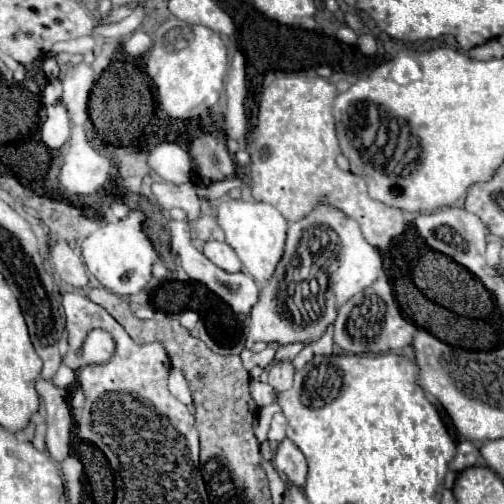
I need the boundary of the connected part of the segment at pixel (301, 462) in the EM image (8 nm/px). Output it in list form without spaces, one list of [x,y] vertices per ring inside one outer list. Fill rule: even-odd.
[[[285,438],[279,444],[275,458],[273,458],[273,464],[275,464],[277,472],[283,472],[287,476],[289,482],[303,488],[305,478],[307,478],[307,462],[305,462],[303,452],[289,438]]]

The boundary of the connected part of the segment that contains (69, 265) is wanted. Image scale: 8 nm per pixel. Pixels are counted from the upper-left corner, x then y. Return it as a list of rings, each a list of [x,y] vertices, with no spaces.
[[[65,240],[51,246],[51,264],[59,278],[75,288],[85,288],[89,284],[87,266],[77,250],[73,250]]]

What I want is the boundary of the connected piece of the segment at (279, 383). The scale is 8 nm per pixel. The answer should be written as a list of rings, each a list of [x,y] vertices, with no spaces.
[[[281,360],[281,362],[275,362],[269,370],[269,384],[275,388],[275,390],[289,390],[291,384],[293,384],[293,376],[295,376],[295,368],[291,362],[287,360]]]

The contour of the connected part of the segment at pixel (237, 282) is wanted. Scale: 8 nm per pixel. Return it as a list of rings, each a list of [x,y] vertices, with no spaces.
[[[171,220],[171,222],[169,222],[169,232],[171,232],[171,246],[173,246],[173,250],[177,252],[183,270],[185,270],[193,280],[203,282],[209,290],[213,290],[219,298],[223,298],[223,300],[233,308],[233,312],[237,312],[237,314],[249,314],[251,308],[253,308],[253,306],[257,304],[257,300],[259,300],[259,288],[257,288],[255,280],[253,280],[251,276],[247,276],[245,272],[229,274],[229,272],[217,268],[211,260],[207,260],[197,248],[193,248],[193,244],[191,244],[191,232],[189,232],[189,224],[187,224],[187,222]]]

